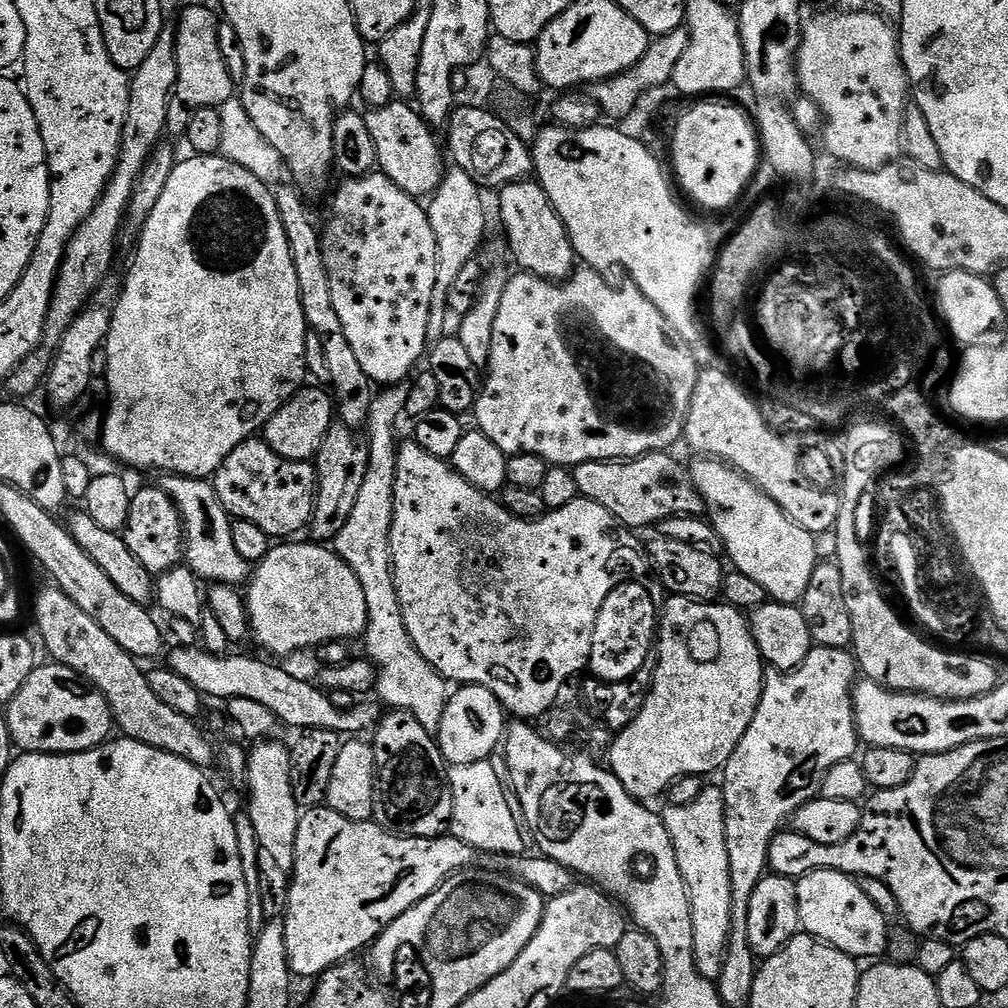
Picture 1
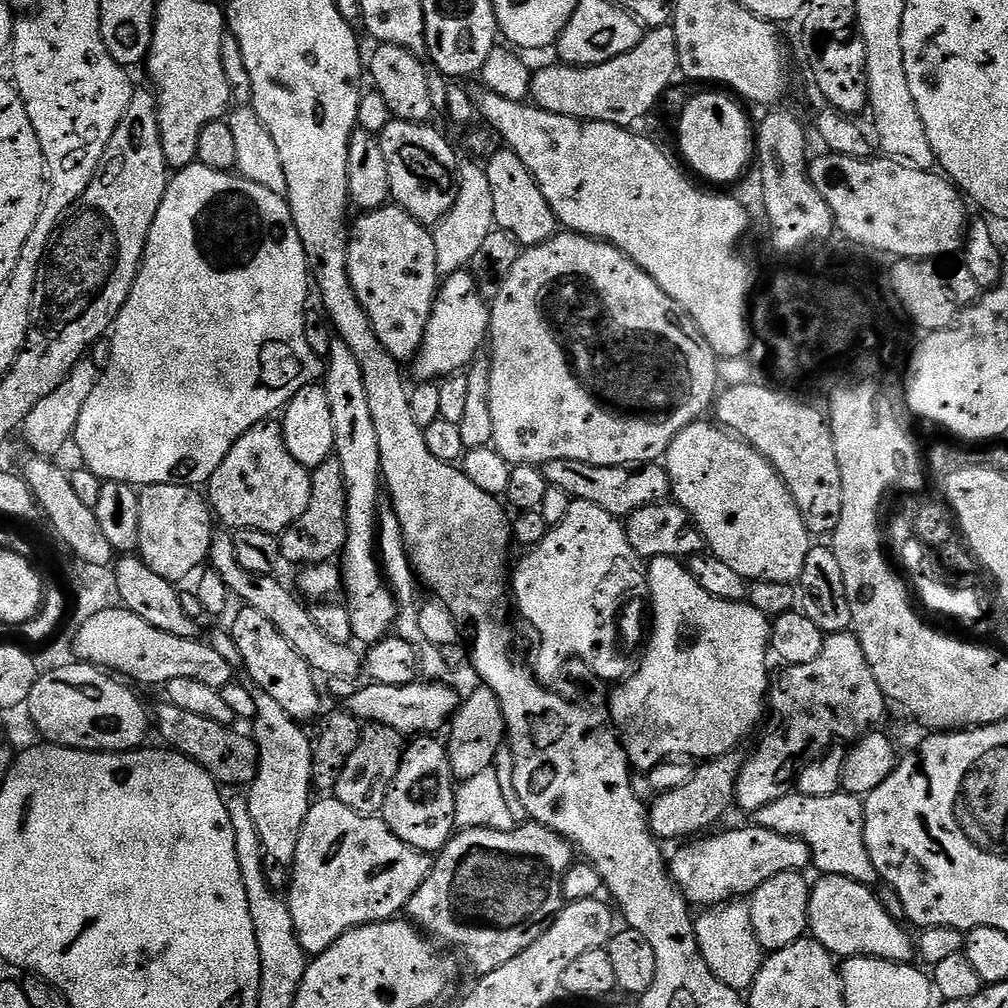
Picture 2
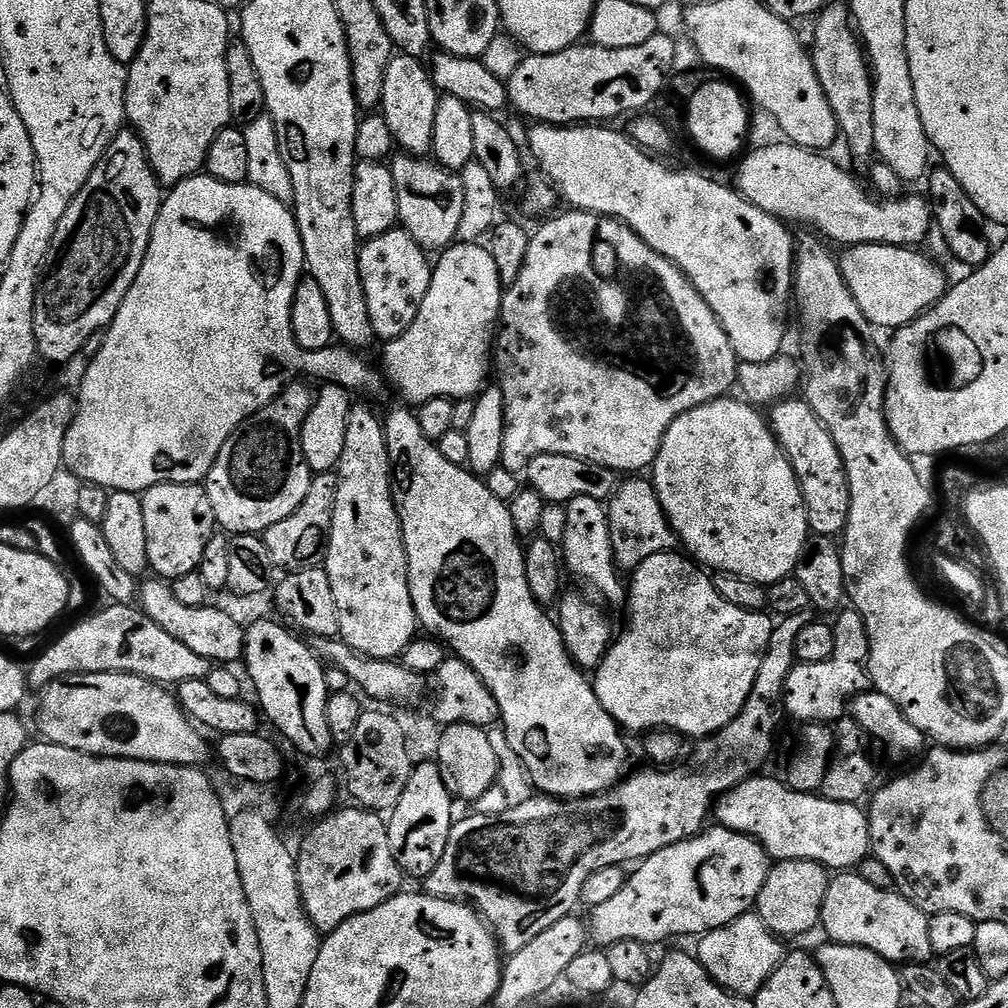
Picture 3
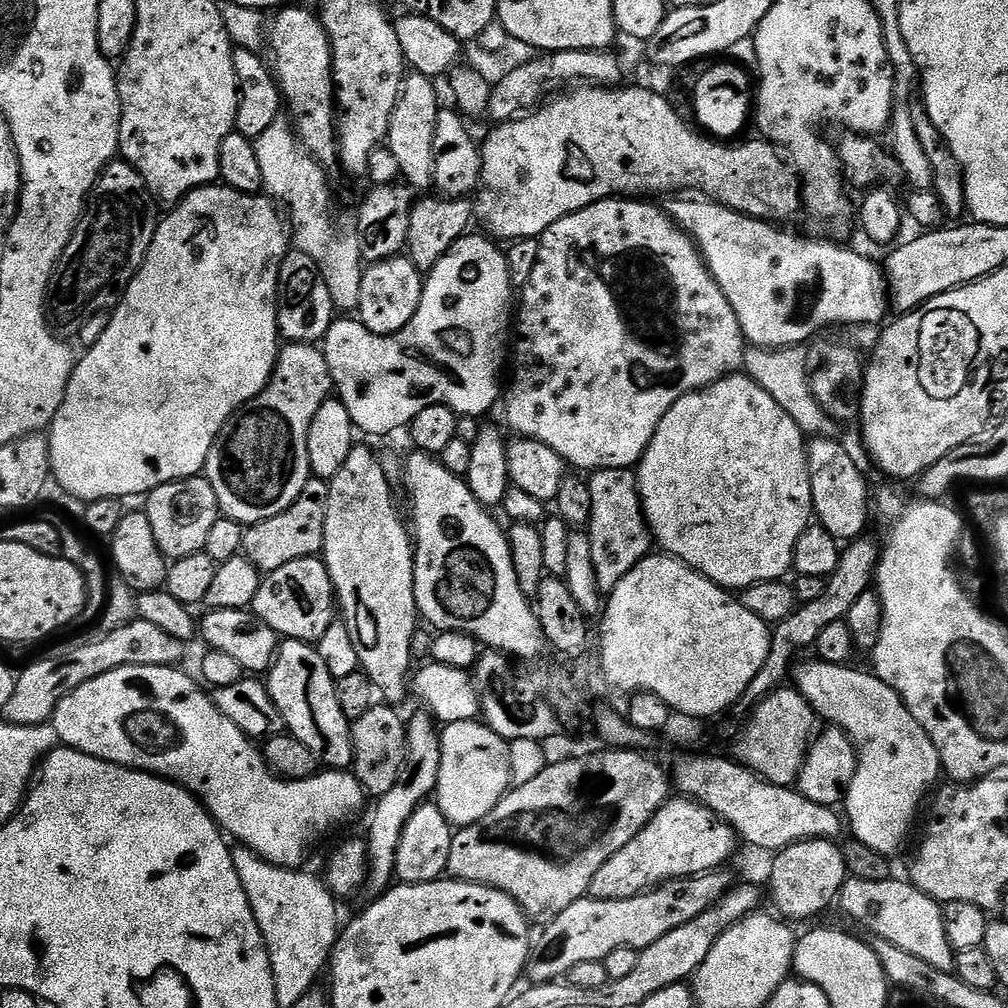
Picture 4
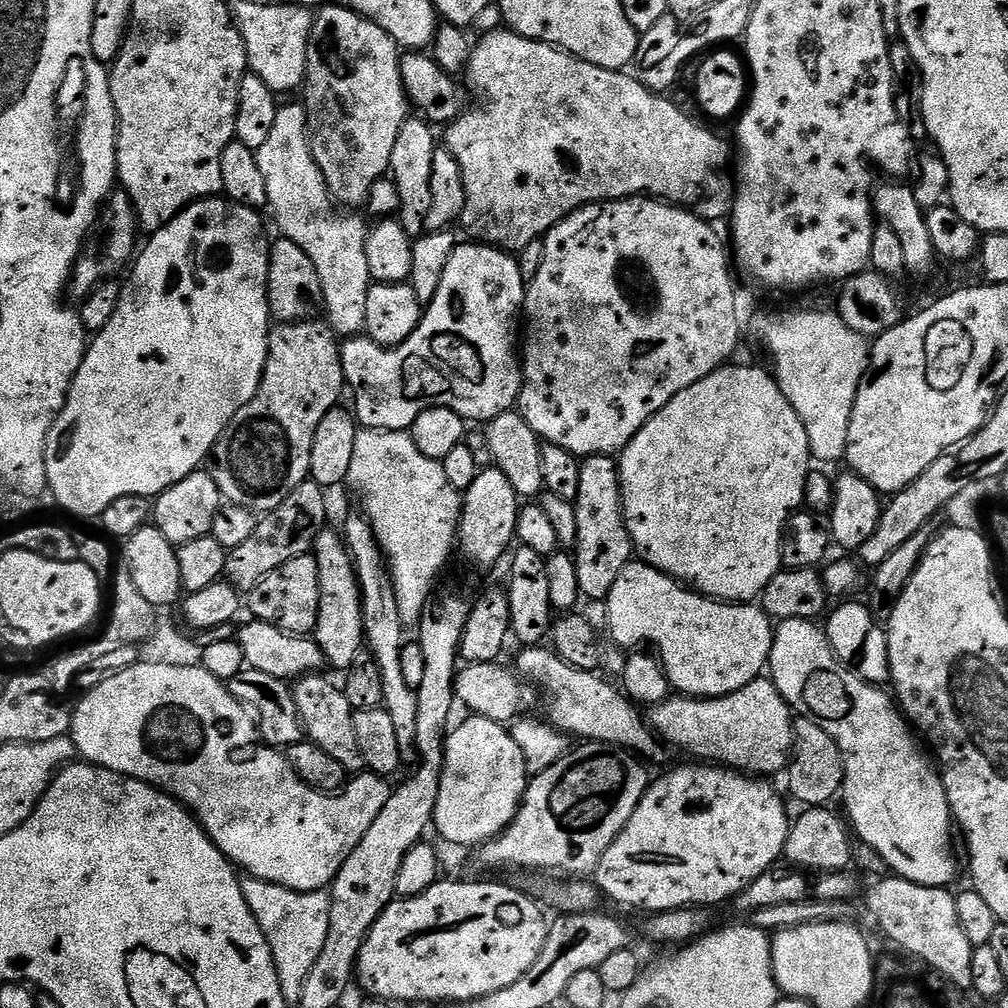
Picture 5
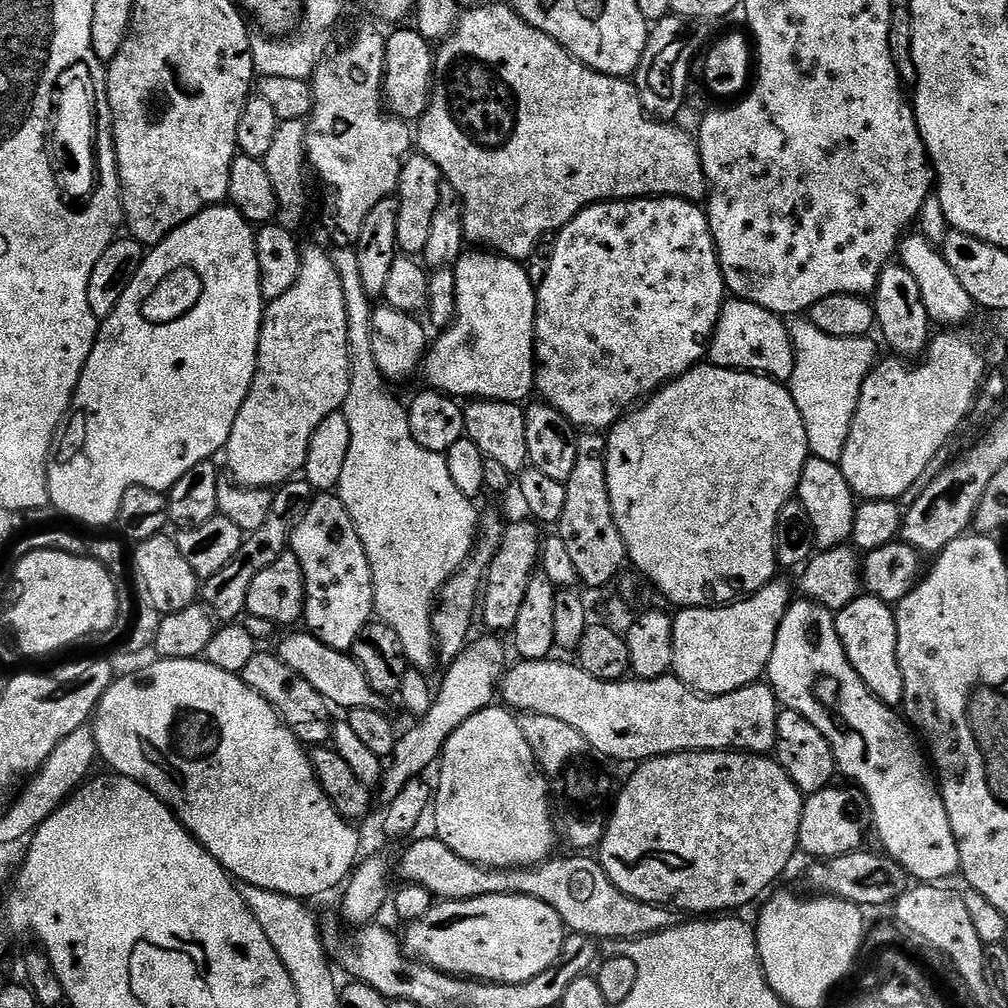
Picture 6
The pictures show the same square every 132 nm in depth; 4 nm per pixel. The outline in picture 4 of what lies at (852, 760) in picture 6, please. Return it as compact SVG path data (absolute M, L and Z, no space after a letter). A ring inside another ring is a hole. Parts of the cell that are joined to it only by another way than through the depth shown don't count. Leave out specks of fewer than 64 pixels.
M812 658L809 664L798 668L794 672L796 691L803 694L806 702L810 702L821 721L828 720L824 722L833 728L842 729L856 747L856 773L846 801L846 824L847 827L848 824L852 827L851 835L870 846L870 850L878 850L889 858L895 857L895 852L907 842L908 835L912 832L912 823L916 820L916 811L919 810L924 795L937 787L936 779L942 776L940 755L930 734L922 730L922 726L914 718L914 714L910 714L900 695L871 671L855 672L852 666L828 664L819 658Z

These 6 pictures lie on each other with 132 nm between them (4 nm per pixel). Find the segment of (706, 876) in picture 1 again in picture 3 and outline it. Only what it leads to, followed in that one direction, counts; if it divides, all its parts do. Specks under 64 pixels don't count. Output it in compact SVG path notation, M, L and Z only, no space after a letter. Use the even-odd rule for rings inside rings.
M755 914L743 916L718 930L707 932L705 936L699 937L698 944L700 964L712 975L713 980L727 992L749 998L755 997L786 955L786 948L780 945L783 943Z

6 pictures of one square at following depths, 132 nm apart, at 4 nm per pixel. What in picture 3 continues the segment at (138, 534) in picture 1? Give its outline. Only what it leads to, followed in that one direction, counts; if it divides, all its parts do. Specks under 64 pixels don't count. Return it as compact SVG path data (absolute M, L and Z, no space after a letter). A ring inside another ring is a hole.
M203 483L155 484L142 493L140 501L146 525L146 558L149 569L165 582L197 571L206 550L206 542L210 542L218 528L207 487Z

